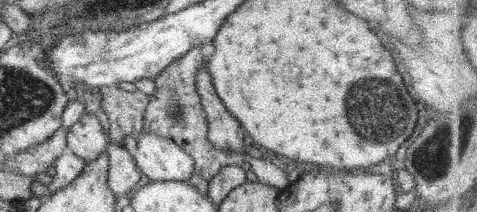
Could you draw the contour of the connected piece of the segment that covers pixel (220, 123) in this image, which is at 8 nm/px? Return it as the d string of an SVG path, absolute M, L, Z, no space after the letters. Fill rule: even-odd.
M207 65L196 74L196 89L201 99L207 123L207 138L218 148L226 151L240 151L246 158L244 148L244 129L240 123L226 111L212 83Z

